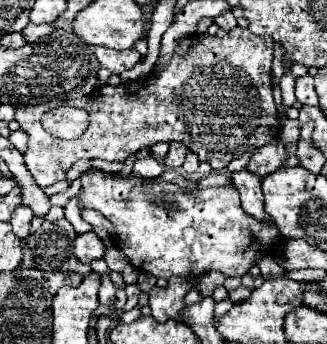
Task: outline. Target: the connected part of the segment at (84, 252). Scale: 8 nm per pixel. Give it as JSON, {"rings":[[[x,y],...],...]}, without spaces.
{"rings":[[[86,232],[86,234],[80,234],[80,236],[76,238],[74,252],[76,252],[76,256],[78,256],[80,262],[84,262],[84,264],[92,264],[94,260],[104,258],[106,248],[104,248],[102,240],[100,240],[94,232]]]}

